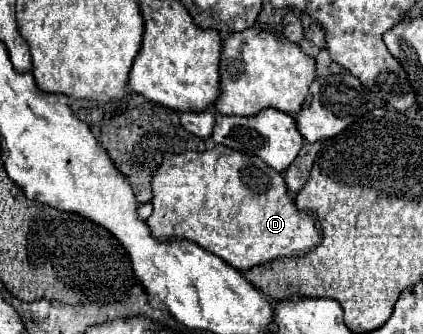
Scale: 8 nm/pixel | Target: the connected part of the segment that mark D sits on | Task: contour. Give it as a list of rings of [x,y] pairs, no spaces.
[[[214,146],[204,152],[184,152],[166,156],[152,180],[153,210],[146,220],[154,240],[190,240],[200,248],[220,256],[236,270],[250,270],[254,266],[272,262],[282,256],[300,256],[314,250],[320,242],[318,224],[312,212],[302,212],[288,198],[284,176],[266,166],[258,156],[246,156],[226,146]]]

